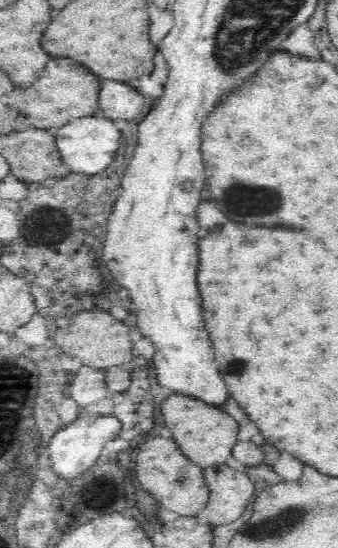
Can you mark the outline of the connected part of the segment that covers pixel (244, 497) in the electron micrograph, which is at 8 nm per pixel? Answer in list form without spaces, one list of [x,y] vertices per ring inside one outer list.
[[[225,462],[206,468],[204,475],[210,489],[205,509],[209,525],[234,522],[245,512],[254,495],[254,483],[249,475],[233,470]]]

